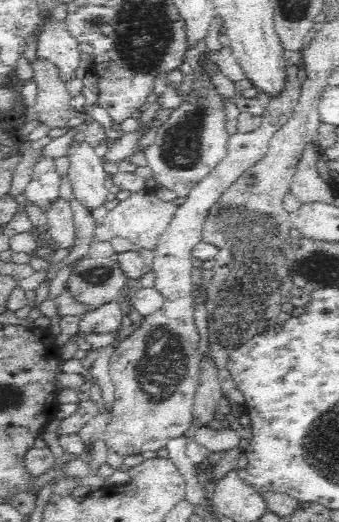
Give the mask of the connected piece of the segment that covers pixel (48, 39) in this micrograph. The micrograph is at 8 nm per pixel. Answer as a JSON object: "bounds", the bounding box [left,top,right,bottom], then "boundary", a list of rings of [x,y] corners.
{"bounds":[36,17,79,81],"boundary":[[[53,17],[44,18],[43,25],[39,28],[36,48],[36,57],[48,59],[60,71],[60,76],[65,81],[75,78],[75,69],[79,67],[79,42],[69,30],[67,23],[57,21]]]}

